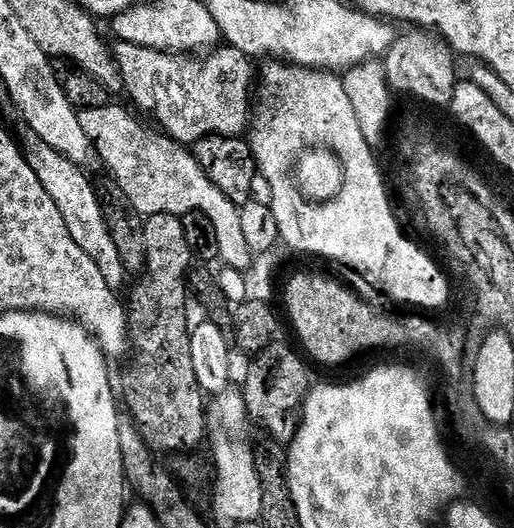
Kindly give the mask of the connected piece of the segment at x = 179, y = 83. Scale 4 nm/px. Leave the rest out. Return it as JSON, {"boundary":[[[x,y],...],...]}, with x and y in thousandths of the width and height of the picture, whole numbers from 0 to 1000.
{"boundary":[[[230,78],[226,85],[218,89],[220,112],[228,116],[228,127],[235,136],[235,153],[239,157],[241,172],[251,174],[253,186],[268,201],[265,201],[265,206],[268,210],[284,208],[284,212],[290,214],[292,220],[307,231],[307,235],[304,233],[304,237],[311,241],[311,244],[319,248],[319,252],[327,256],[327,259],[335,261],[339,269],[346,273],[379,273],[387,265],[395,265],[397,261],[403,261],[412,254],[424,254],[430,259],[459,261],[479,252],[475,248],[477,237],[481,237],[482,231],[486,237],[488,231],[488,193],[484,201],[484,176],[488,176],[490,170],[494,176],[496,170],[496,125],[488,116],[484,104],[475,102],[473,98],[465,98],[453,87],[442,83],[432,89],[436,91],[434,95],[430,95],[432,91],[416,93],[412,100],[409,100],[405,108],[401,108],[409,108],[401,114],[401,117],[381,117],[385,112],[375,106],[339,106],[321,100],[319,95],[296,95],[294,91],[278,91],[270,83],[255,83],[253,80]]]}

